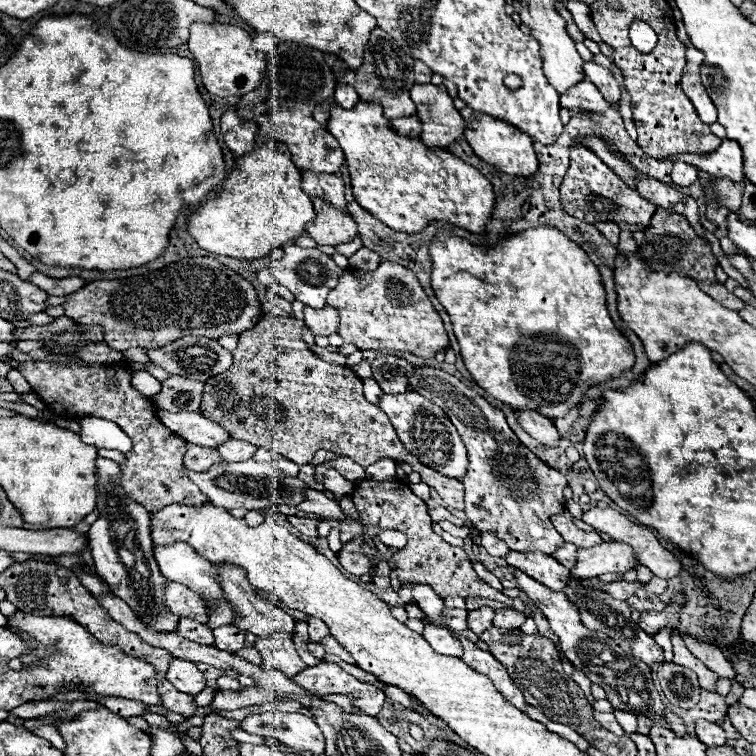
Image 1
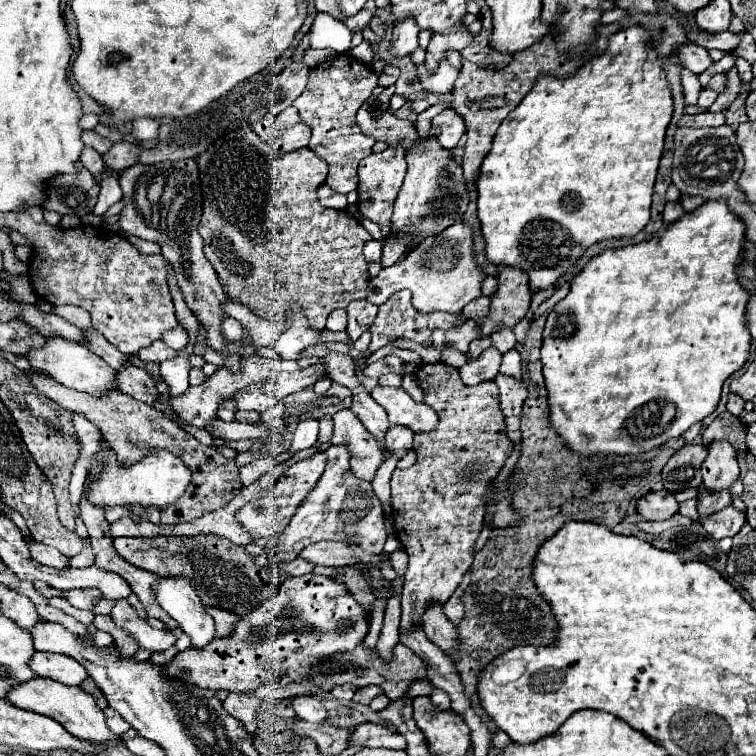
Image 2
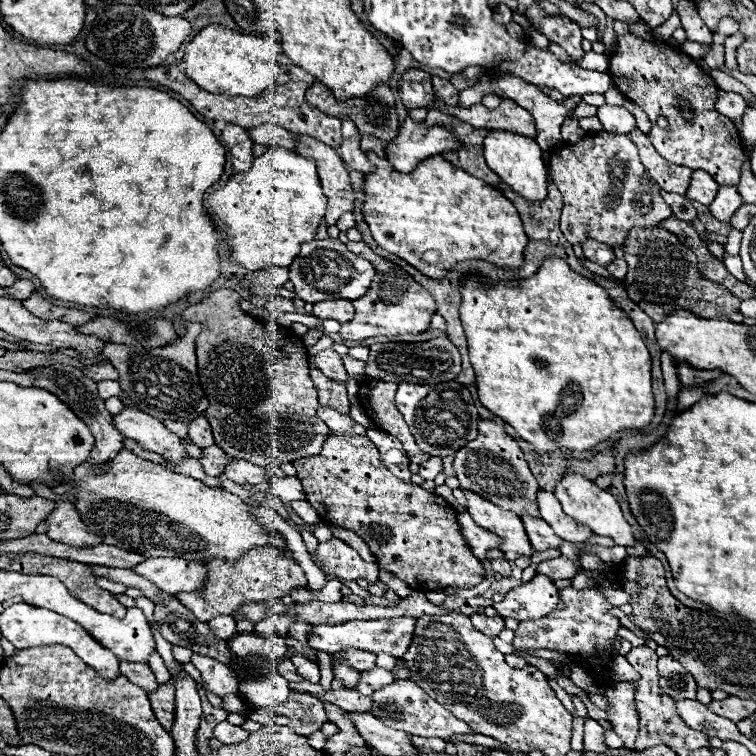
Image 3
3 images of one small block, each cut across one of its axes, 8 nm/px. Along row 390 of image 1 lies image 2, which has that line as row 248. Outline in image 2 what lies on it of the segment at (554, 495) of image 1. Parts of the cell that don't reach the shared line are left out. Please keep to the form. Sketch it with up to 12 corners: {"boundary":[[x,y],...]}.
{"boundary":[[458,220],[370,280],[368,302],[406,288],[420,312],[482,296],[474,230]]}

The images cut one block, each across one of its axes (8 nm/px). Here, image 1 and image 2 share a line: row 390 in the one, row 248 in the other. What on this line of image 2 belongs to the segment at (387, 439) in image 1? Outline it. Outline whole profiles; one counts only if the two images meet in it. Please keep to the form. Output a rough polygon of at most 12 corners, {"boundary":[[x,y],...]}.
{"boundary":[[290,106],[196,158],[224,294],[312,330],[366,298],[372,236],[316,190]]}

